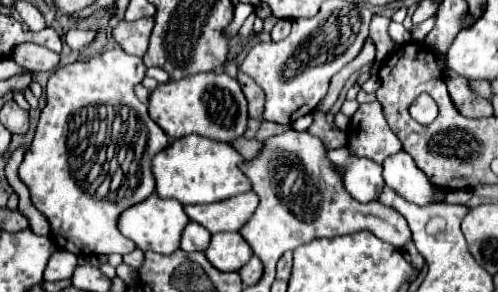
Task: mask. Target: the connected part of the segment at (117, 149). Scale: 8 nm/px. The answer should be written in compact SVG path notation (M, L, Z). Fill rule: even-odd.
M120 47L108 49L90 61L76 61L60 67L52 73L46 87L48 105L44 107L32 145L28 147L24 161L18 167L20 181L30 189L32 205L50 223L50 235L60 249L74 255L104 255L120 253L126 255L136 245L118 233L118 215L154 193L154 179L150 173L152 157L162 151L170 141L162 129L150 119L144 103L134 95L134 85L146 75L142 57L128 55ZM118 119L118 135L112 133L112 123Z

